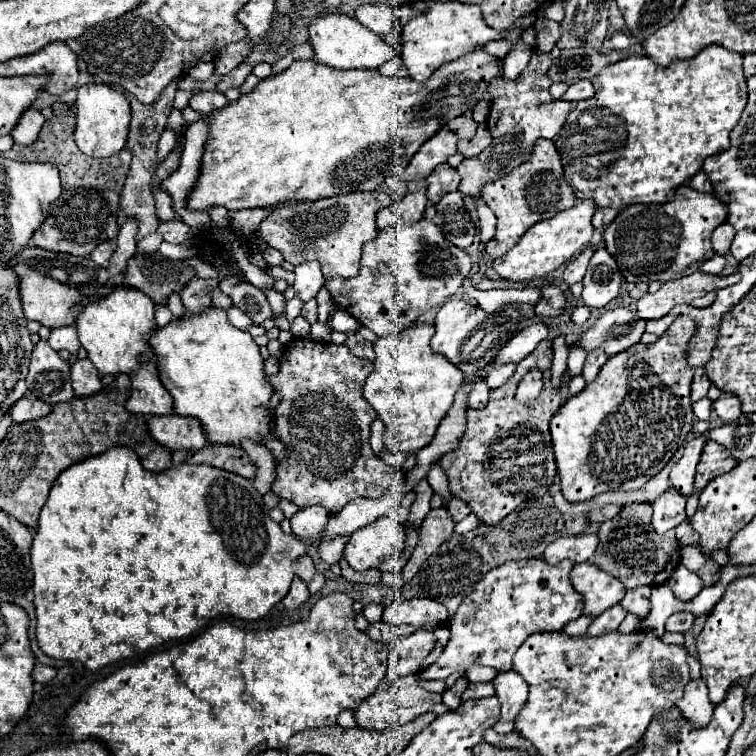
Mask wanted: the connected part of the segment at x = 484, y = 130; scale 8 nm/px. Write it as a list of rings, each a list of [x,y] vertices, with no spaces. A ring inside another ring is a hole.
[[[480,125],[472,139],[460,139],[458,141],[458,153],[462,153],[466,159],[476,157],[478,153],[482,153],[490,145],[490,141],[492,141],[492,137],[490,137],[488,127]]]

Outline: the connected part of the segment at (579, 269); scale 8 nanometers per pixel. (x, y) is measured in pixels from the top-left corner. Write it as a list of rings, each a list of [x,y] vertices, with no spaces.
[[[584,247],[584,249],[580,251],[580,255],[568,263],[568,267],[566,267],[566,271],[564,271],[564,279],[566,279],[568,285],[582,281],[584,273],[586,273],[586,267],[588,267],[592,255],[594,255],[594,251],[596,251],[594,247]]]

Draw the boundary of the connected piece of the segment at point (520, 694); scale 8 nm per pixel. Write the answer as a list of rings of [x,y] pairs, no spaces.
[[[516,671],[498,673],[492,683],[496,687],[496,697],[500,699],[500,705],[502,705],[502,715],[500,715],[500,721],[494,725],[494,731],[498,735],[508,735],[514,731],[516,715],[526,703],[528,685]]]

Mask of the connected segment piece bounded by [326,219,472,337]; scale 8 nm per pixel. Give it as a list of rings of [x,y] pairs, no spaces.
[[[422,219],[412,227],[378,231],[362,249],[360,275],[354,279],[336,277],[326,289],[344,311],[382,337],[400,333],[432,307],[446,303],[448,297],[456,295],[470,269],[472,257],[466,251],[452,247],[432,221]]]

